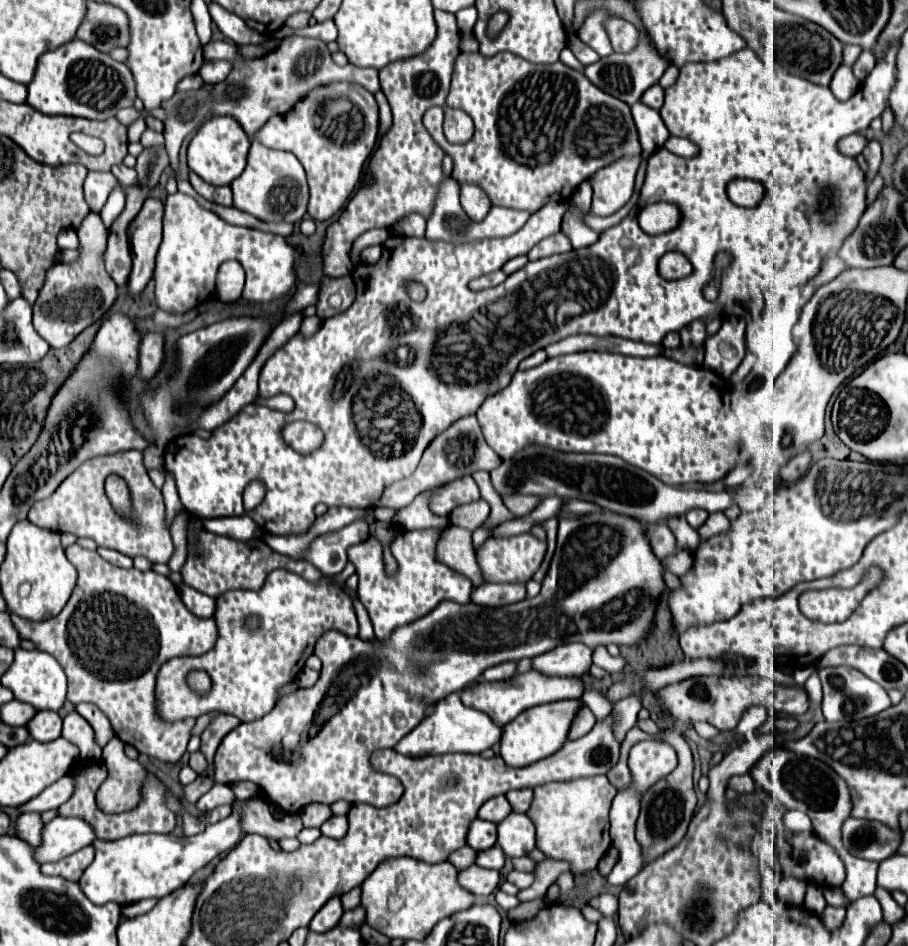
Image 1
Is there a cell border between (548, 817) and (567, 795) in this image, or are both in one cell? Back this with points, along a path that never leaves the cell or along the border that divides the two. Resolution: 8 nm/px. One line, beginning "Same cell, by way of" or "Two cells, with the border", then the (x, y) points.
Same cell, by way of (550, 801)

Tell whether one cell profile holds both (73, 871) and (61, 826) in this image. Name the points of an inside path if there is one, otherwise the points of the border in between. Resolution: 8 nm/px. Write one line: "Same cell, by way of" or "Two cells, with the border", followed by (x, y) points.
Two cells, with the border (41, 866), (44, 863), (65, 859), (68, 855), (72, 855), (72, 853), (76, 853), (76, 851), (92, 844)

